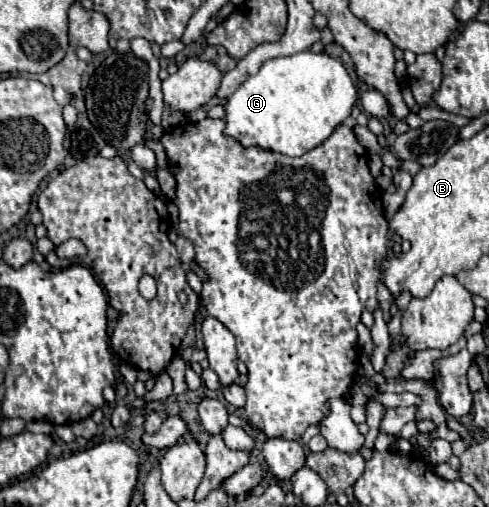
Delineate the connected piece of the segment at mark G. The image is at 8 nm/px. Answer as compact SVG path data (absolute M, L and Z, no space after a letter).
M310 50L286 58L272 58L264 62L260 72L250 76L228 98L226 104L228 122L224 134L238 138L244 146L262 146L266 150L274 150L286 156L302 156L304 152L320 146L336 130L336 126L350 116L356 100L358 100L358 90L340 60L324 52L310 52Z

